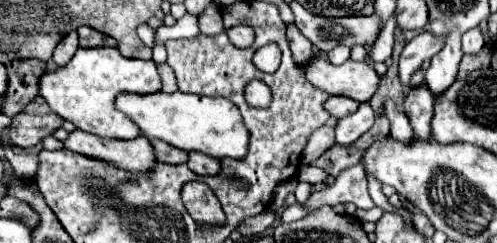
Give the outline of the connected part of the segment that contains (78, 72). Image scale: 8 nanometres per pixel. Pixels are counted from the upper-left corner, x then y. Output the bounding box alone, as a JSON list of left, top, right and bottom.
[40,46,160,138]

